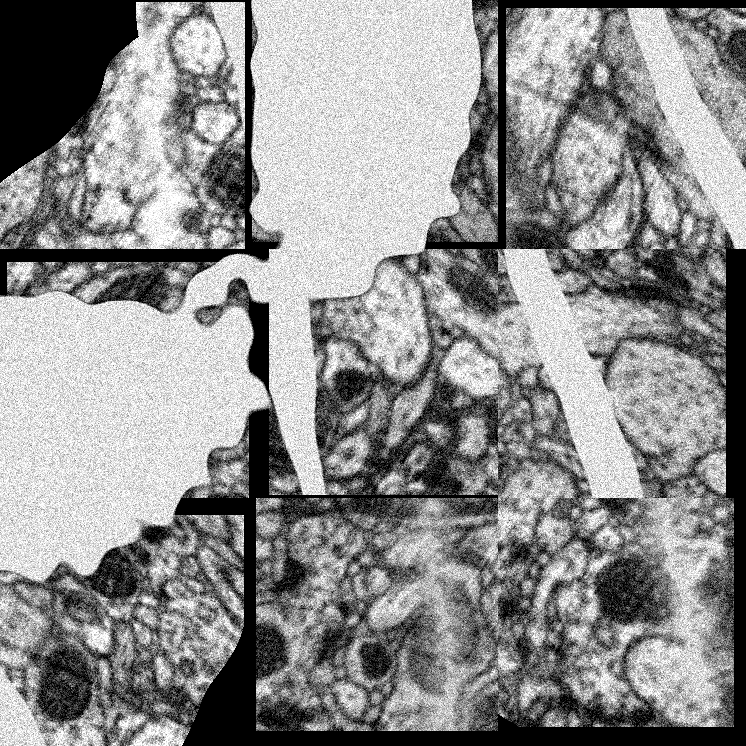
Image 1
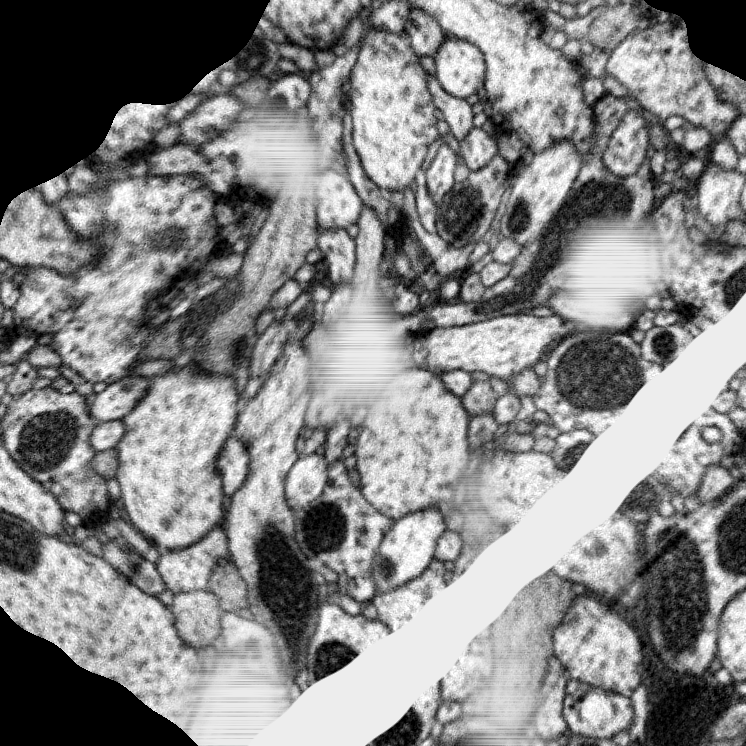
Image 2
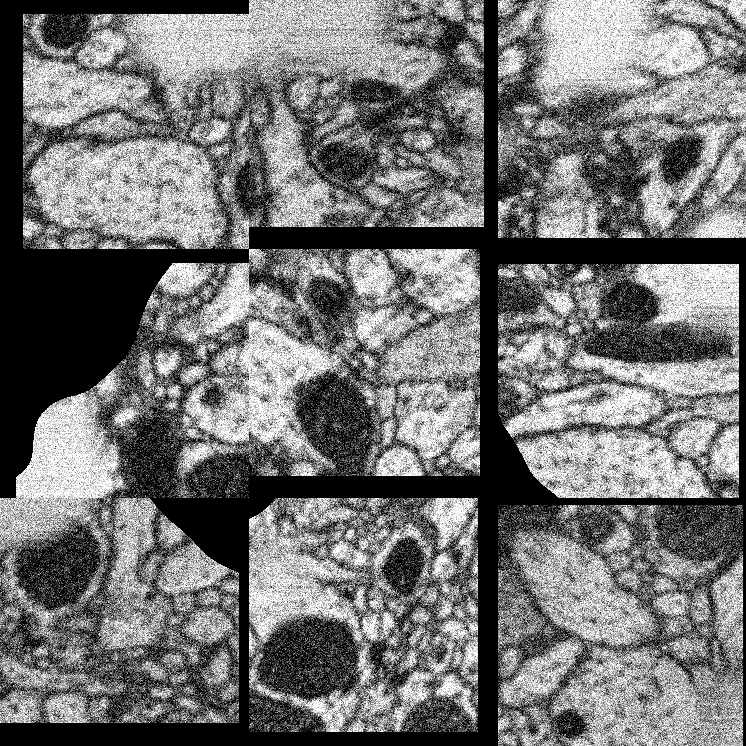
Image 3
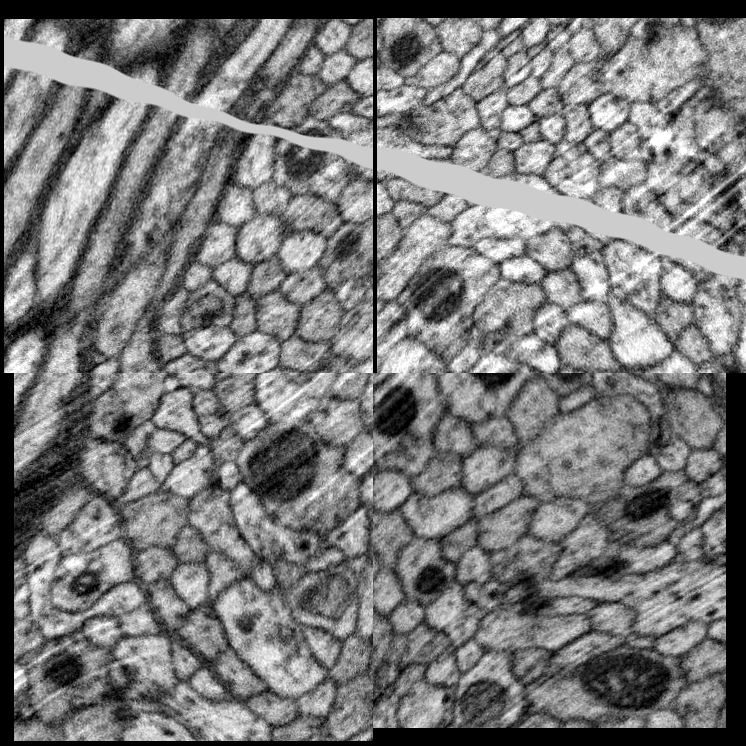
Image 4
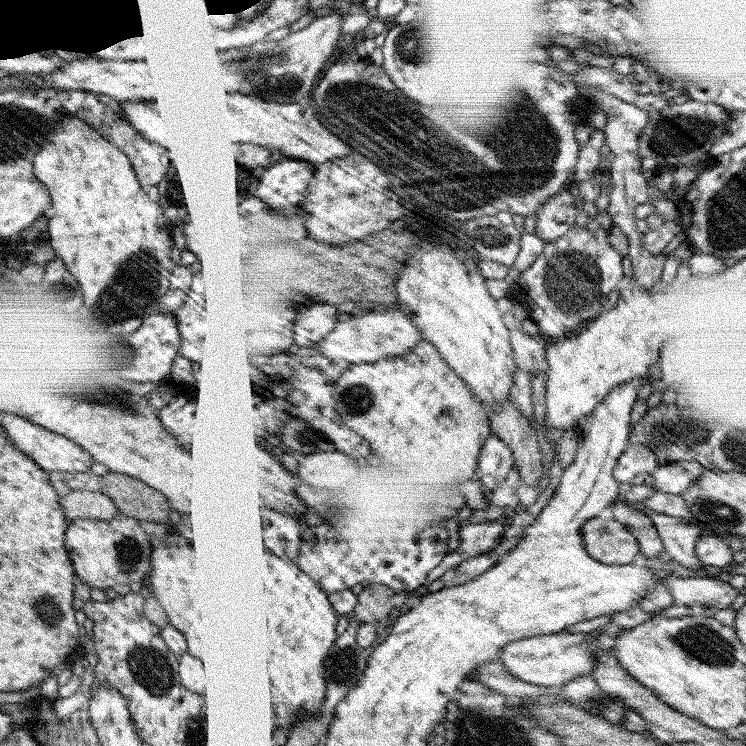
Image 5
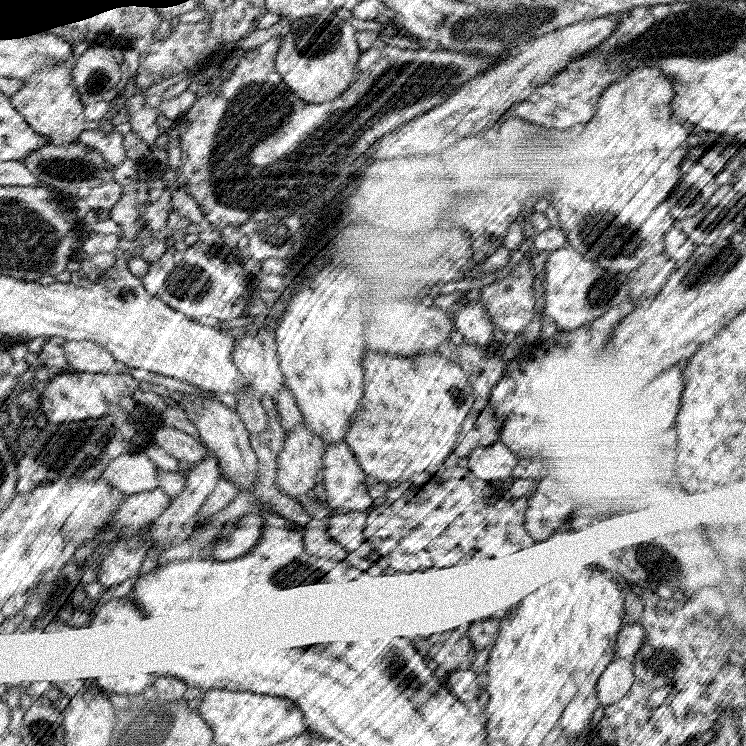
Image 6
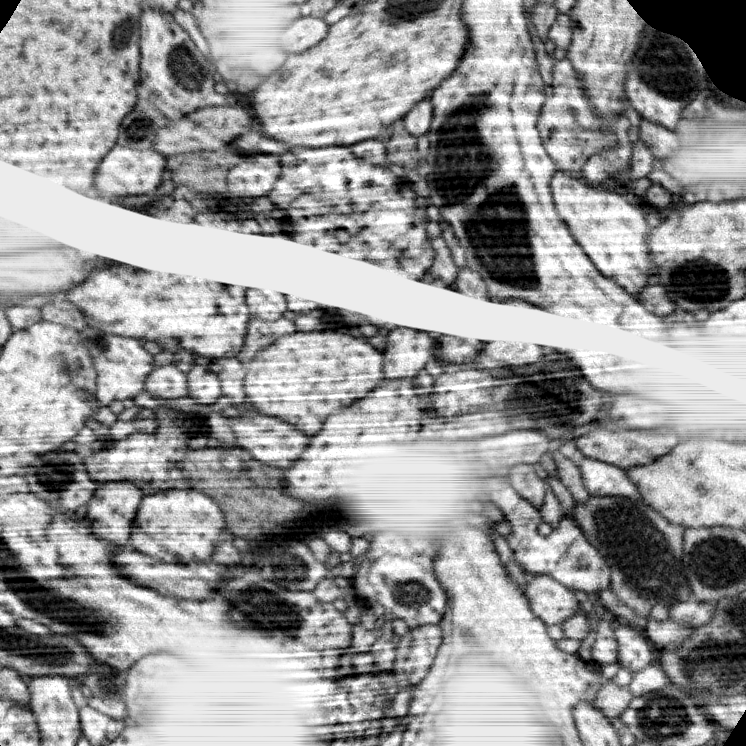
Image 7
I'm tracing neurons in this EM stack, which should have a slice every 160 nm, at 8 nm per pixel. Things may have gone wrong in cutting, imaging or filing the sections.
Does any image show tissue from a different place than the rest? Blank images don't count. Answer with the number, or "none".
4

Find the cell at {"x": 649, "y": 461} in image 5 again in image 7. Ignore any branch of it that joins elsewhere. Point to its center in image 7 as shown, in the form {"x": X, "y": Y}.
{"x": 522, "y": 478}

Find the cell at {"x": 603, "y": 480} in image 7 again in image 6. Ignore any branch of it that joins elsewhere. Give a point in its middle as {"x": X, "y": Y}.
{"x": 132, "y": 473}

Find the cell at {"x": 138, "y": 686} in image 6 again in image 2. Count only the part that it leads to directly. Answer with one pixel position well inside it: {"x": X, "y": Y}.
{"x": 439, "y": 177}

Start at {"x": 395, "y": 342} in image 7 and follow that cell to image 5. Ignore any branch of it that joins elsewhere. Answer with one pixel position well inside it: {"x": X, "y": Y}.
{"x": 495, "y": 463}

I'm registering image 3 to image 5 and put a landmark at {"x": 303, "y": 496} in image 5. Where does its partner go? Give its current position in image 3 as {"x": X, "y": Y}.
{"x": 101, "y": 80}

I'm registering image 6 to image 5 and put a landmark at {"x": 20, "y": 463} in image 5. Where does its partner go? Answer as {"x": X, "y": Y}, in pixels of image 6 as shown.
{"x": 707, "y": 397}

